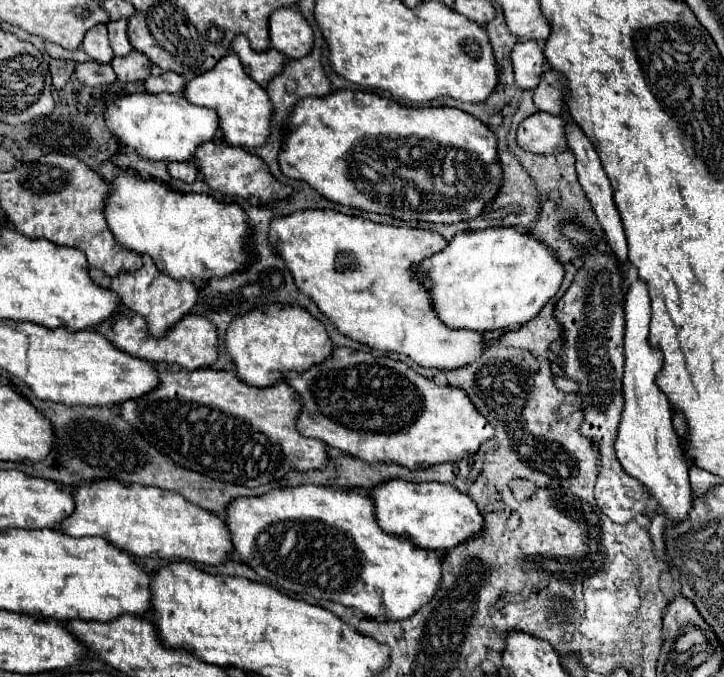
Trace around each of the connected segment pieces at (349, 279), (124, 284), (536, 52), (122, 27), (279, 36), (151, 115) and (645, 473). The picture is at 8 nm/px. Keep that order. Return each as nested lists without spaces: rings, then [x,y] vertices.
[[[306,209],[272,219],[270,243],[276,247],[276,251],[282,255],[288,269],[292,271],[296,287],[318,305],[318,309],[336,325],[342,335],[360,341],[372,349],[402,353],[420,367],[456,369],[472,363],[480,355],[484,347],[482,333],[464,329],[456,331],[440,323],[440,319],[432,311],[428,291],[418,283],[416,277],[412,277],[416,265],[422,259],[446,247],[446,241],[444,237],[440,237],[440,233],[380,225],[364,217],[352,217],[332,209]]]
[[[142,255],[142,263],[144,265],[136,273],[120,273],[118,277],[108,277],[100,269],[90,269],[90,277],[96,285],[114,291],[118,295],[122,307],[142,315],[148,325],[148,335],[162,337],[168,331],[168,327],[172,327],[178,319],[188,315],[190,309],[196,305],[198,289],[188,279],[180,281],[180,279],[162,275],[148,255]]]
[[[518,41],[512,49],[512,69],[514,69],[514,81],[522,91],[534,89],[538,85],[540,73],[548,67],[544,59],[542,45],[538,41]]]
[[[126,19],[110,21],[108,23],[108,37],[110,37],[110,45],[114,49],[114,55],[128,55],[132,51],[132,45],[126,35]]]
[[[286,7],[270,15],[270,43],[286,59],[302,59],[310,53],[314,35],[298,9]]]
[[[132,93],[132,95],[120,95],[116,99],[116,103],[108,105],[108,111],[104,115],[106,115],[108,131],[112,131],[112,135],[122,145],[132,147],[140,157],[152,159],[152,161],[186,161],[186,159],[192,159],[196,147],[210,141],[214,137],[214,133],[218,131],[218,115],[216,115],[216,111],[192,105],[178,93],[158,93],[158,95]]]
[[[634,279],[626,293],[624,303],[626,313],[626,333],[624,333],[624,349],[626,349],[626,369],[622,379],[624,391],[624,413],[618,427],[616,439],[616,457],[624,471],[638,481],[642,481],[650,495],[658,501],[660,513],[666,513],[670,521],[680,521],[688,515],[692,507],[690,499],[690,481],[688,467],[690,461],[686,457],[686,449],[676,435],[672,425],[672,405],[664,391],[656,387],[656,375],[662,371],[662,353],[658,347],[648,343],[648,327],[650,327],[650,297],[644,281]]]

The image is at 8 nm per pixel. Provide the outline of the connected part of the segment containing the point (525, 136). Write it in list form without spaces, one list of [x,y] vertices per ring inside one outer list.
[[[534,113],[526,117],[518,131],[516,143],[530,153],[562,153],[568,149],[564,137],[564,119],[562,115],[548,115],[548,113]]]

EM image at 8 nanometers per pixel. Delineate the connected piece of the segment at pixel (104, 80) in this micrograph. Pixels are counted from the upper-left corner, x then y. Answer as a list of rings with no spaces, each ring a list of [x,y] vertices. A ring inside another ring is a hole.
[[[88,61],[88,63],[76,63],[74,67],[74,79],[80,85],[96,87],[96,85],[110,85],[116,81],[116,75],[110,65]]]

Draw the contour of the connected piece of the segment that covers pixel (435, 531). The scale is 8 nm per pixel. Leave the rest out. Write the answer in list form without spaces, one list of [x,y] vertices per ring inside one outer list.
[[[390,479],[370,489],[370,499],[376,509],[376,523],[382,531],[404,537],[416,547],[428,551],[446,551],[460,545],[464,539],[476,535],[482,527],[482,515],[474,501],[444,483],[408,483],[404,479]]]

